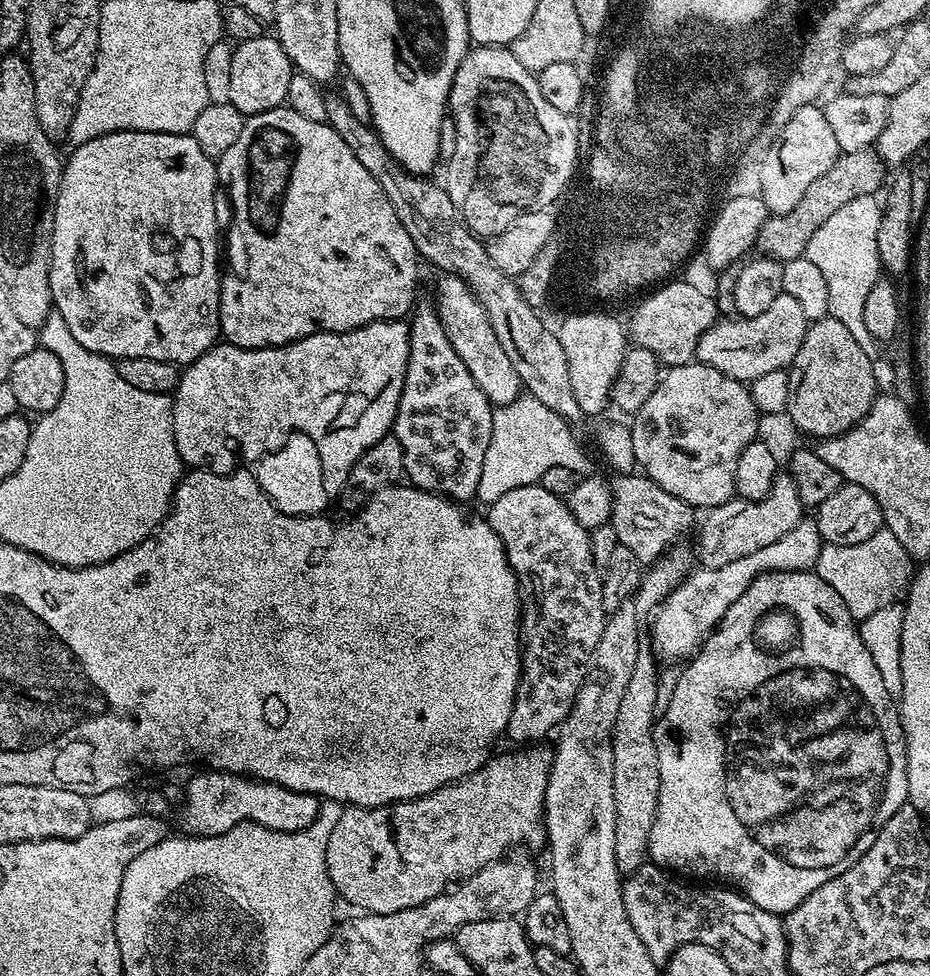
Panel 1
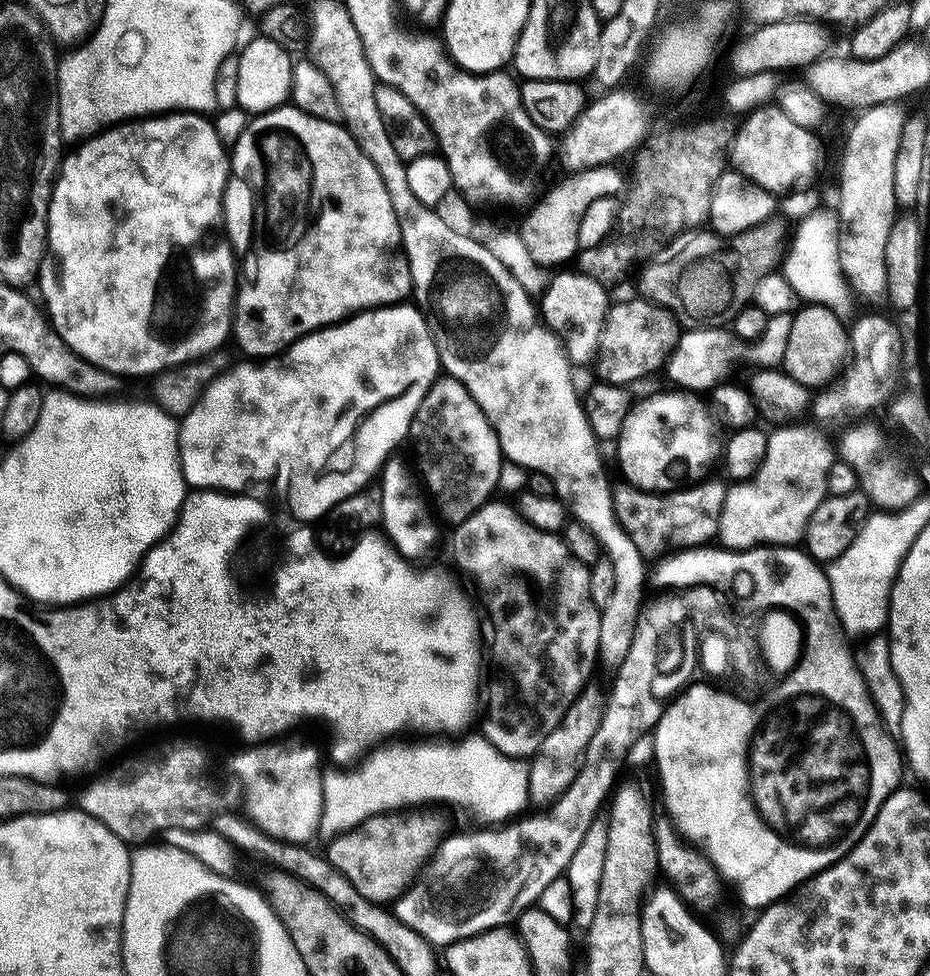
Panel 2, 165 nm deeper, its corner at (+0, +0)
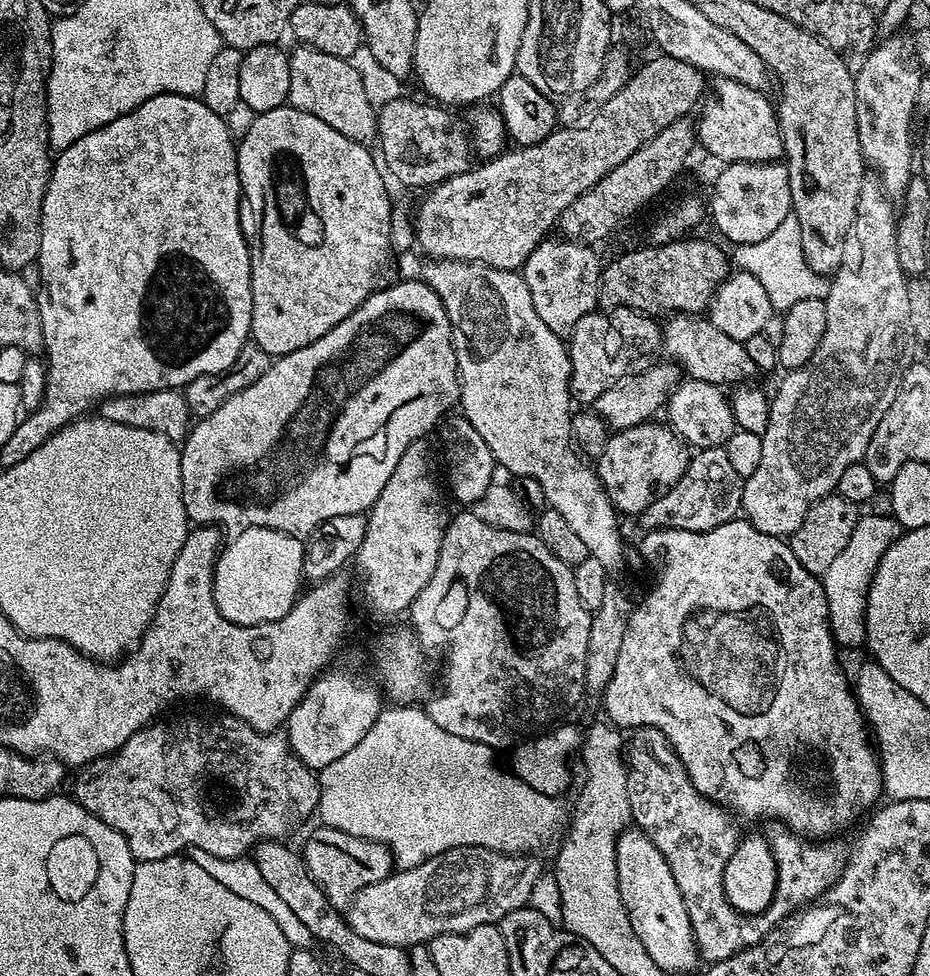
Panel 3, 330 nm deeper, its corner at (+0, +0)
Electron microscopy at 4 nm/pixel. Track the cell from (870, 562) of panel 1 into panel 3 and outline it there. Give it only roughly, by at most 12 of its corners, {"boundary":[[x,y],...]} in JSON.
{"boundary":[[861,515],[822,583],[841,649],[867,641],[864,611],[891,515]]}

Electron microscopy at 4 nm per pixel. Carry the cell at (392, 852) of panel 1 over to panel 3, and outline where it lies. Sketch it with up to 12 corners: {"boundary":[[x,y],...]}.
{"boundary":[[316,826],[302,849],[328,903],[347,905],[394,868],[392,850]]}

